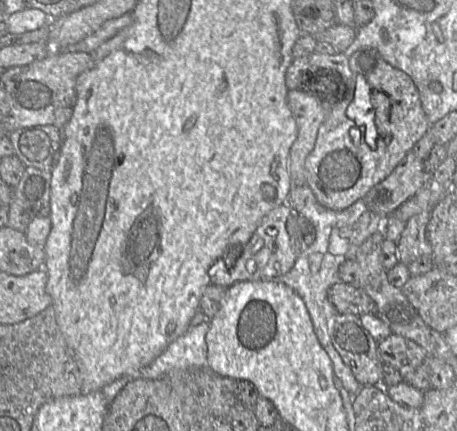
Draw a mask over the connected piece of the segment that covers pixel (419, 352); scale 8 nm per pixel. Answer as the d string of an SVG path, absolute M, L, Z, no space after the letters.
M393 333L377 344L377 353L383 364L391 365L401 374L402 381L409 381L428 356L414 341Z

